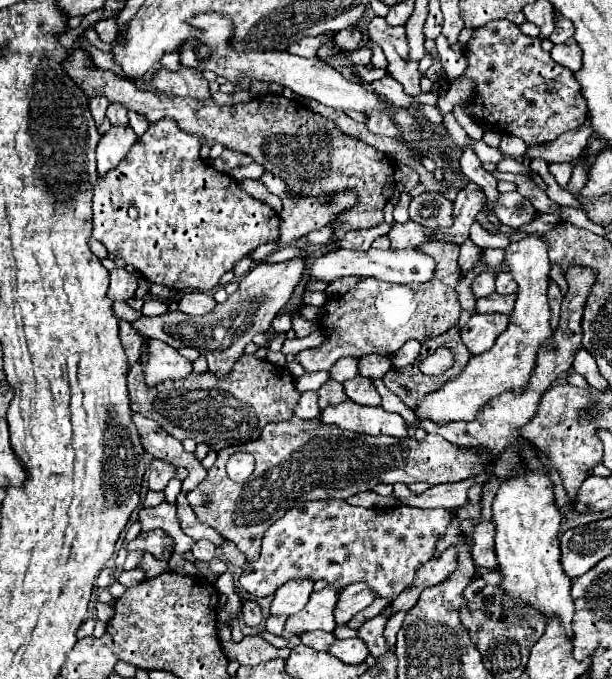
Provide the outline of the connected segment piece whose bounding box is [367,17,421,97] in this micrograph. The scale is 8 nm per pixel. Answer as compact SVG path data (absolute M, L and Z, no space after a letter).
M375 17L369 23L369 39L381 45L385 57L387 57L387 71L393 79L397 79L409 97L417 97L421 93L419 87L419 63L409 59L409 45L405 37L405 27L391 27L385 19Z

